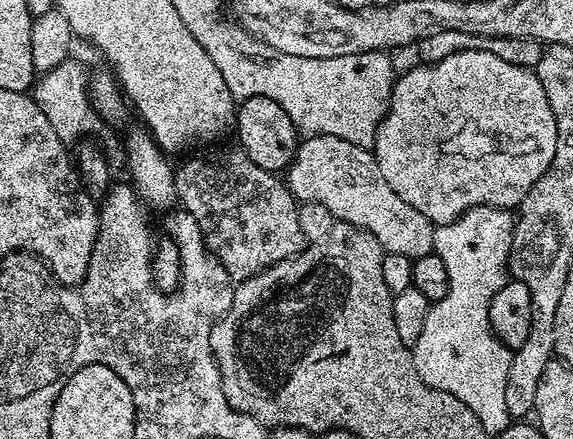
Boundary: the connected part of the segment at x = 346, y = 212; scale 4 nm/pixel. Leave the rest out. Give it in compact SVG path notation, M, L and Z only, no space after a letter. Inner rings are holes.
M329 134L305 137L297 145L294 160L288 165L286 185L301 203L317 202L333 214L336 222L348 222L370 232L389 254L419 260L433 253L437 227L386 184L386 176L382 176L378 168L375 153L367 146L350 144L350 140Z

